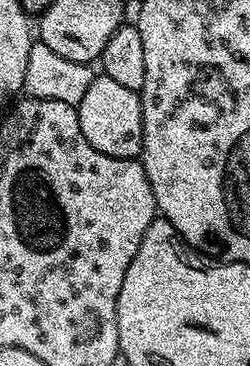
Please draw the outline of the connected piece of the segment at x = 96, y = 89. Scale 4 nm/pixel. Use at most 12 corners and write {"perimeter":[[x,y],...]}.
{"perimeter":[[96,74],[77,105],[93,150],[143,150],[139,93]]}

